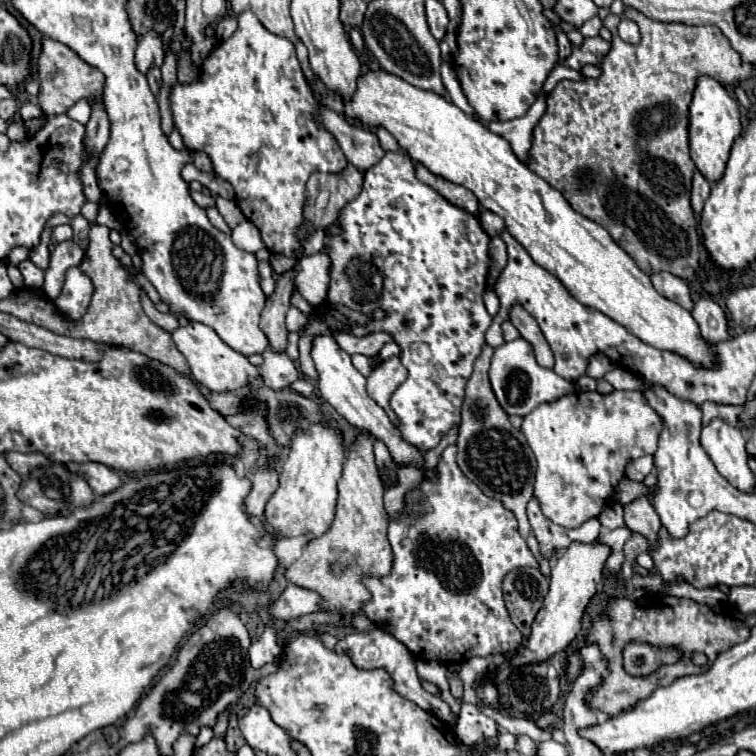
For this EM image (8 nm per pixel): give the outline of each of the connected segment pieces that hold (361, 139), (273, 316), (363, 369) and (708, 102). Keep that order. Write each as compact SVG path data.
M324 106L318 108L320 108L322 124L326 124L326 128L334 134L348 162L354 164L360 172L366 172L384 156L384 150L374 130L364 126L354 126L342 114L336 114Z
M288 270L282 274L282 278L276 282L274 294L266 300L266 306L262 310L260 328L266 334L270 348L274 352L284 352L288 344L288 330L284 324L286 310L290 308L290 296L294 292L294 270Z
M354 354L354 356L352 356L352 364L356 366L356 370L358 370L362 376L368 376L368 374L372 372L372 358L368 358L368 356Z
M700 76L690 104L690 156L708 182L718 182L724 176L730 148L742 136L738 102L710 76Z

